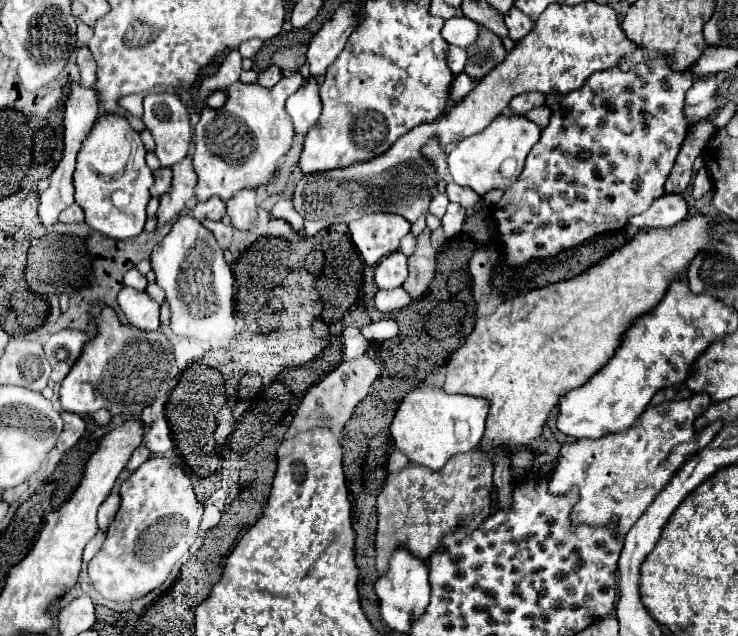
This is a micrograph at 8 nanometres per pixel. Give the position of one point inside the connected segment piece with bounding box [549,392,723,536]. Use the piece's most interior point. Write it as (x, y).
(620, 474)

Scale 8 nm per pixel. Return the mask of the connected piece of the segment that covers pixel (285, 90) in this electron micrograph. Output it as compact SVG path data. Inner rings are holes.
M301 72L283 76L273 88L235 82L227 88L227 102L223 108L203 108L195 128L195 172L199 176L195 196L199 202L211 196L229 200L241 188L257 188L273 178L277 160L287 154L295 134L285 102L301 84Z

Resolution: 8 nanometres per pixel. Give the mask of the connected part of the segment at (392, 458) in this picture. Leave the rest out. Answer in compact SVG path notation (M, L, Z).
M395 448L395 450L389 452L389 458L387 458L387 470L389 470L389 472L399 472L401 468L407 466L407 462L409 462L409 460L403 456L403 452Z

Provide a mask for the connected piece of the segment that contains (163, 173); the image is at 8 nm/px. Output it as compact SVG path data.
M159 168L153 172L153 176L155 176L155 184L151 188L151 196L165 194L171 186L171 168Z

